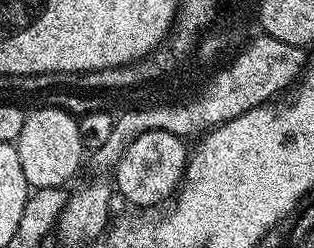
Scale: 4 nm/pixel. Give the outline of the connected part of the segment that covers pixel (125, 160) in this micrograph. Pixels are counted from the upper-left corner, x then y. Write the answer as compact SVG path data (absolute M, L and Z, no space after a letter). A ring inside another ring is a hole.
M144 132L134 138L114 169L114 188L119 199L121 196L126 203L144 208L140 210L152 210L148 208L155 204L163 205L180 187L190 155L189 145L184 144L187 143L181 137L169 132Z

